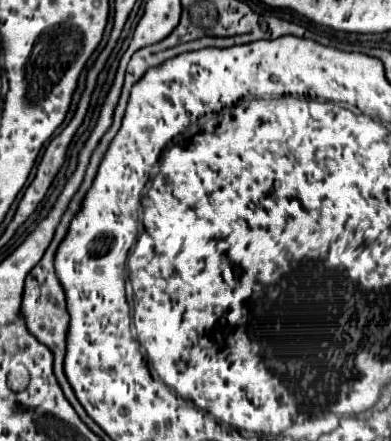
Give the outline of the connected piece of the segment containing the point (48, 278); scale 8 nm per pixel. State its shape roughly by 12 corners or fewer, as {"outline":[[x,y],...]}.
{"outline":[[55,269],[27,277],[27,329],[55,355],[67,401],[83,415],[65,371],[65,291]]}

